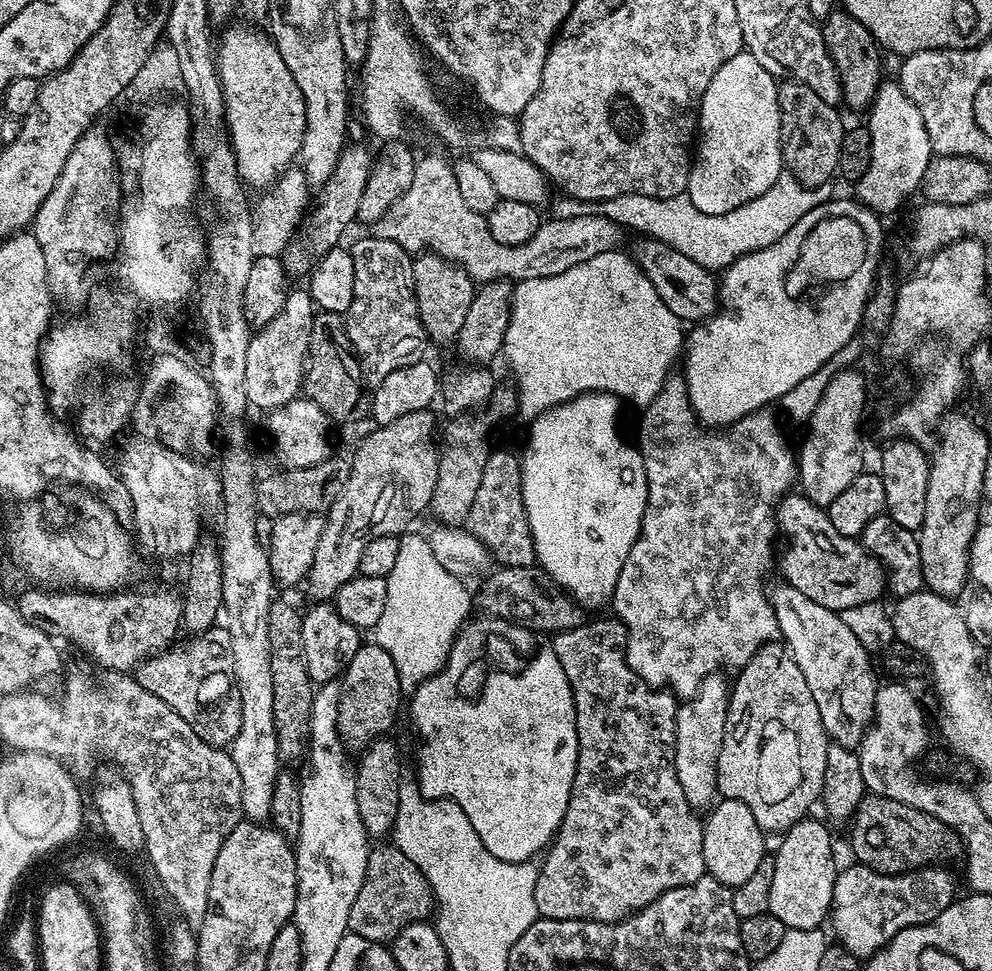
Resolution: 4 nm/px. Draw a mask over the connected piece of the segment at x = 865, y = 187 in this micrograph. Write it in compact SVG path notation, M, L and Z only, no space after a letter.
M896 82L881 83L866 115L866 127L872 139L872 157L866 174L855 181L854 196L877 214L896 212L907 202L908 196L916 194L921 187L927 164L934 157L930 134L926 132L926 122L918 106Z

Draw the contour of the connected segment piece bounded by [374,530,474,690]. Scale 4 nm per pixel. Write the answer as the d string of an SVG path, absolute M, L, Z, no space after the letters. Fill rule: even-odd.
M405 531L399 537L398 558L394 558L394 570L390 570L386 578L386 606L374 627L374 642L393 658L400 686L404 690L415 690L424 680L443 668L456 633L469 619L468 611L474 608L473 593L471 596L464 585L467 583L442 567L437 558L434 558L430 542L424 532L412 531Z

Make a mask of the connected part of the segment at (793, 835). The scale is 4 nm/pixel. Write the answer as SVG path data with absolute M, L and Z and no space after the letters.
M812 819L799 820L793 828L783 833L781 840L784 841L771 857L774 862L774 882L770 882L768 911L784 924L785 929L810 930L821 927L829 919L832 910L838 863L832 857L829 825L823 819Z

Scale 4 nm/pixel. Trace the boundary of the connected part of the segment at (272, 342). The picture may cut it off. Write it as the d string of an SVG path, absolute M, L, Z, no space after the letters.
M292 290L289 291L278 318L274 318L274 322L251 333L246 359L246 398L252 408L264 408L263 410L280 408L286 402L295 400L301 395L304 386L304 369L308 366L308 351L314 331L312 323L315 322L316 316L318 317L318 309L307 290L300 292Z

